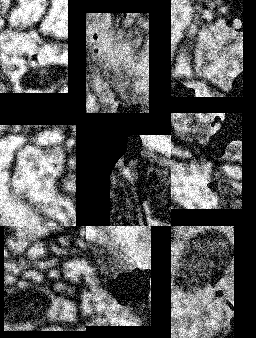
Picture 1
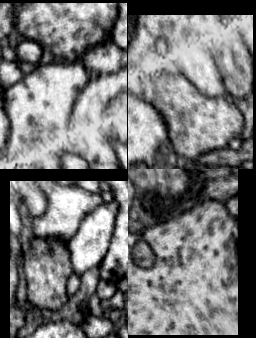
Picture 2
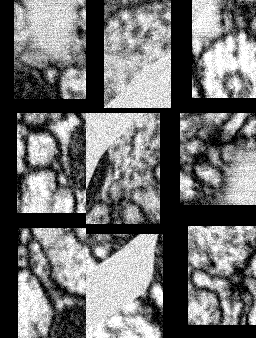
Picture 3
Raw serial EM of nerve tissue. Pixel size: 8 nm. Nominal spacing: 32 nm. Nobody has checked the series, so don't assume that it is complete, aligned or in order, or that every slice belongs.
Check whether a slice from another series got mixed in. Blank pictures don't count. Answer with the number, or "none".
1

